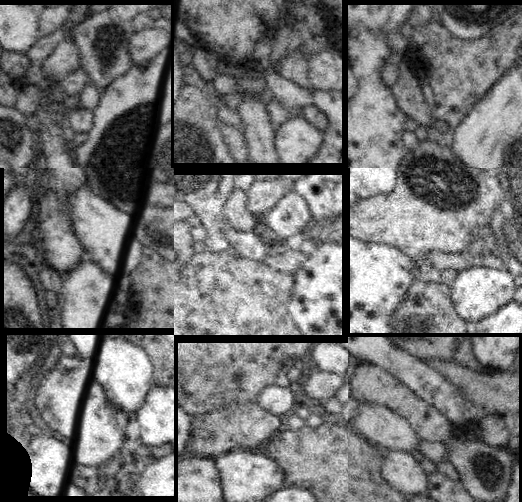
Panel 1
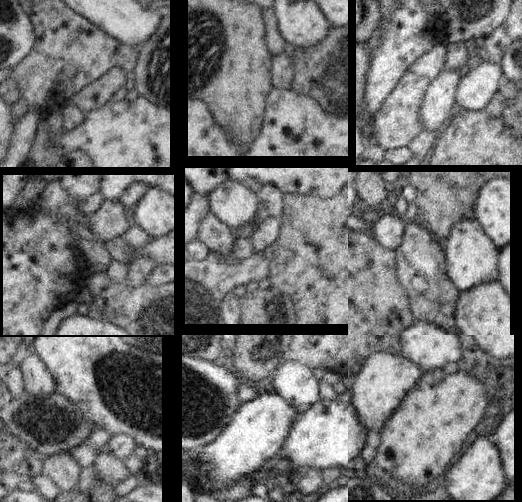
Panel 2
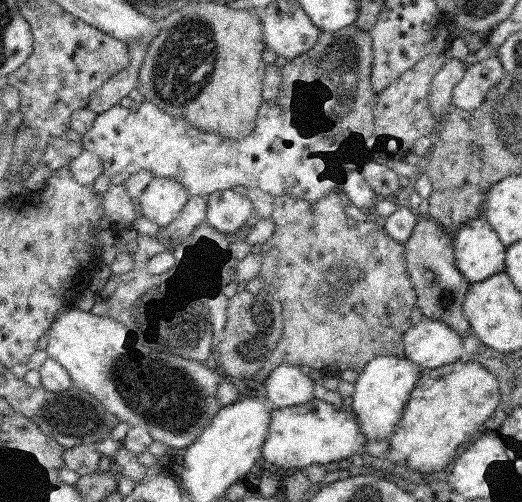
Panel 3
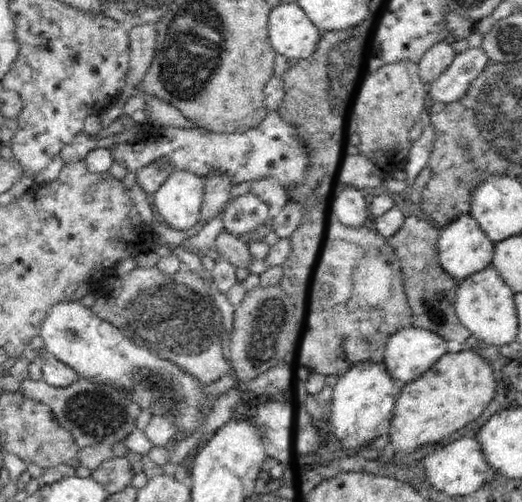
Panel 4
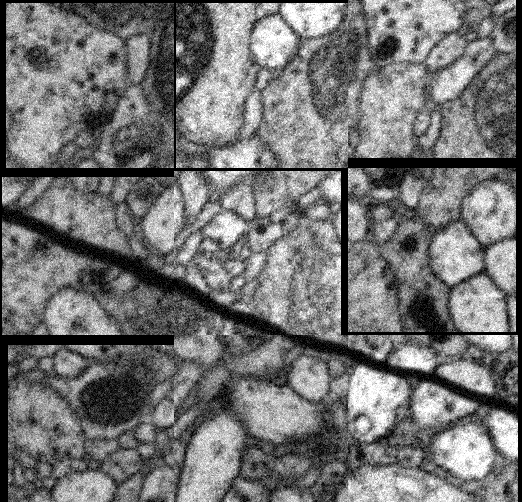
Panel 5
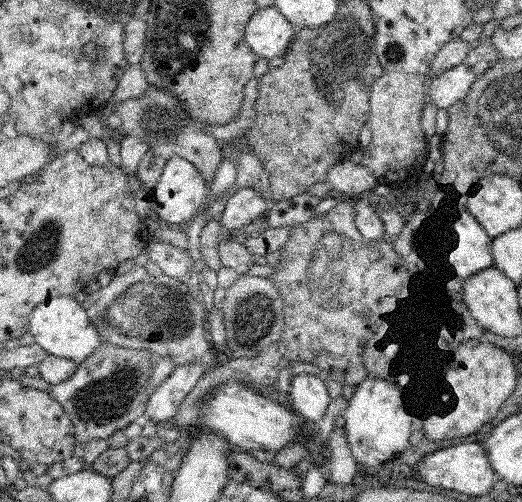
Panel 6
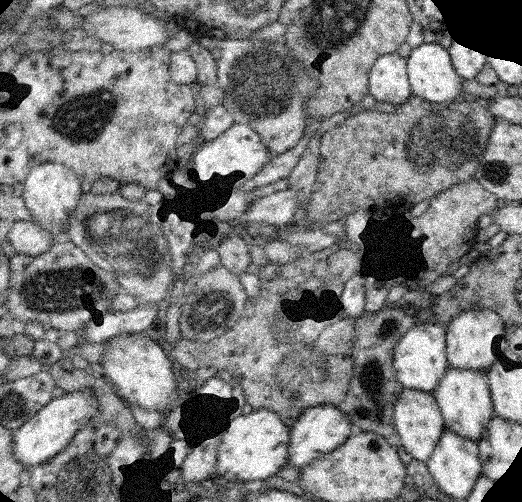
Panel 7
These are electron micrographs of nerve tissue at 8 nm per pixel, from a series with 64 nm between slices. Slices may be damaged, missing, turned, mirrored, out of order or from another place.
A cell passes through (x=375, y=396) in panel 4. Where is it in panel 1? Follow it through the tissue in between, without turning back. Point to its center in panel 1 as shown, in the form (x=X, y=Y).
(x=122, y=368)

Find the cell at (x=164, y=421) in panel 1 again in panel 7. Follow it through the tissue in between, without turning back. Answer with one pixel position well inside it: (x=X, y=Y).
(x=319, y=430)

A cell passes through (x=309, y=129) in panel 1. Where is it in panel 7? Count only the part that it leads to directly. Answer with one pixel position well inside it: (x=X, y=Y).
(x=223, y=164)

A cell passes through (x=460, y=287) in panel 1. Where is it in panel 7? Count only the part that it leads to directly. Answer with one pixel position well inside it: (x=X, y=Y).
(x=388, y=80)

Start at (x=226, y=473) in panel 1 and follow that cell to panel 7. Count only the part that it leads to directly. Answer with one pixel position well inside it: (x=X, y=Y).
(x=419, y=360)

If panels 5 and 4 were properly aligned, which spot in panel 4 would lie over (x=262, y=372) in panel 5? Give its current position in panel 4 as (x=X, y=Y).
(x=270, y=390)

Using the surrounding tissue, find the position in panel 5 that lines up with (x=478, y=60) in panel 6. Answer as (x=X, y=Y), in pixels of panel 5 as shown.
(x=478, y=49)

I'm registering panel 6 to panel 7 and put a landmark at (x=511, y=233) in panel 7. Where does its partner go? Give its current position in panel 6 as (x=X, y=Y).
(x=449, y=101)

